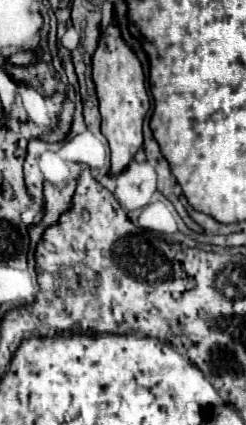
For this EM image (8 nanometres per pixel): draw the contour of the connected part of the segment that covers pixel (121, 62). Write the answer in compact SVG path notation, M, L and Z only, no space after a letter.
M110 24L104 28L100 36L100 44L94 52L94 84L96 96L100 102L102 114L102 134L106 136L110 150L112 150L112 172L120 174L126 164L134 158L134 152L142 146L142 124L144 116L150 108L150 98L146 92L146 78L142 70L142 62L138 60L136 52L130 44L124 42L118 24Z

